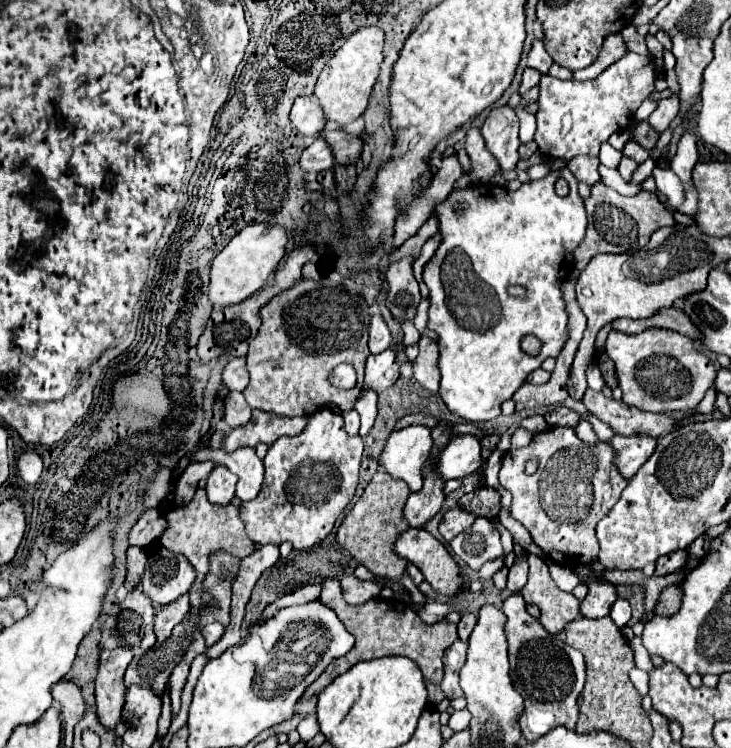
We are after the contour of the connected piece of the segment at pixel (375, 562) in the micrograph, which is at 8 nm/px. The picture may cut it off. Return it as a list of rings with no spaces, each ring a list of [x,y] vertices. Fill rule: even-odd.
[[[380,468],[338,528],[336,540],[376,576],[400,578],[406,572],[408,562],[394,552],[394,542],[402,532],[410,528],[410,524],[402,514],[408,496],[410,496],[410,488],[406,486],[406,482],[392,478]]]

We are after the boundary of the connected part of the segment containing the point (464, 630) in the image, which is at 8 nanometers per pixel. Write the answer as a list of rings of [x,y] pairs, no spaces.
[[[464,614],[460,618],[460,622],[458,622],[458,636],[460,636],[462,642],[468,642],[468,636],[472,632],[474,624],[476,624],[476,616],[474,614]]]

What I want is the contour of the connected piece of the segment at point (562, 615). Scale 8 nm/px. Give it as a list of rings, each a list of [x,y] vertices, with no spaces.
[[[528,554],[528,562],[530,562],[528,582],[520,594],[526,602],[536,604],[540,608],[542,626],[550,634],[558,634],[560,630],[564,630],[568,622],[576,620],[580,600],[574,594],[558,590],[542,558]]]

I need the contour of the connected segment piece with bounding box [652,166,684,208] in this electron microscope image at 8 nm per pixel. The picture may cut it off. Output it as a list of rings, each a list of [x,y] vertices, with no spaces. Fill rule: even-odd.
[[[656,166],[652,170],[652,178],[656,180],[656,186],[658,186],[658,192],[666,194],[668,196],[668,204],[672,208],[676,208],[678,204],[682,204],[682,184],[678,182],[678,176],[670,170],[670,168],[664,168],[664,166]]]

